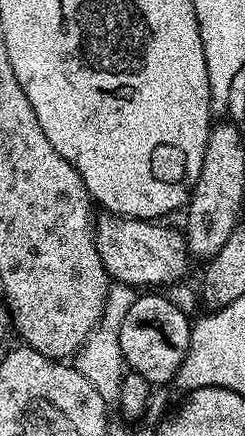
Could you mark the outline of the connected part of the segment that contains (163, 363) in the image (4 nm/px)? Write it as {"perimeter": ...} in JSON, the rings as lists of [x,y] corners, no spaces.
{"perimeter":[[[143,292],[135,299],[135,303],[125,312],[125,320],[121,320],[121,332],[119,343],[121,344],[121,356],[126,369],[137,376],[143,376],[147,382],[155,388],[163,388],[166,384],[174,383],[175,374],[181,368],[182,361],[190,352],[192,319],[187,319],[187,314],[175,302],[170,302],[163,292]]]}

